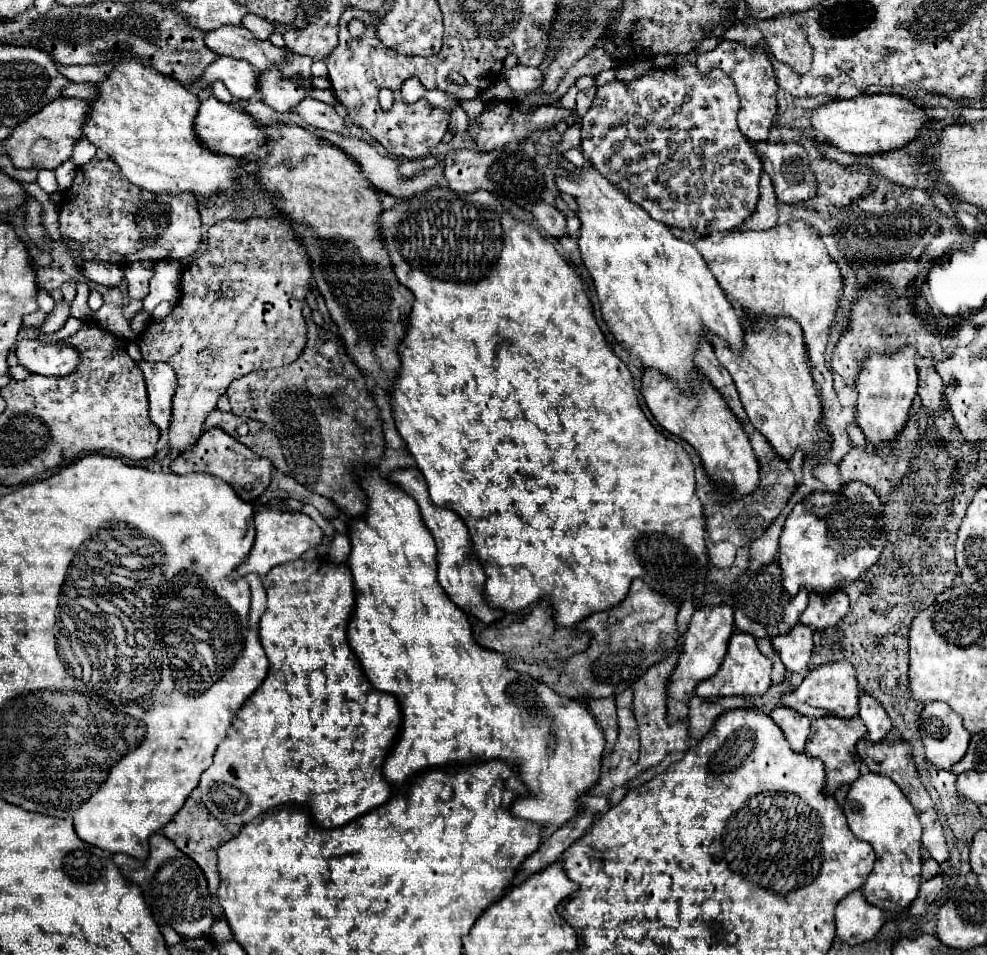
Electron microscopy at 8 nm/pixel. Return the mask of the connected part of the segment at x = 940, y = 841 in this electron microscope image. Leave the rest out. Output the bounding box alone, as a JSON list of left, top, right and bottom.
[918,810,948,864]

